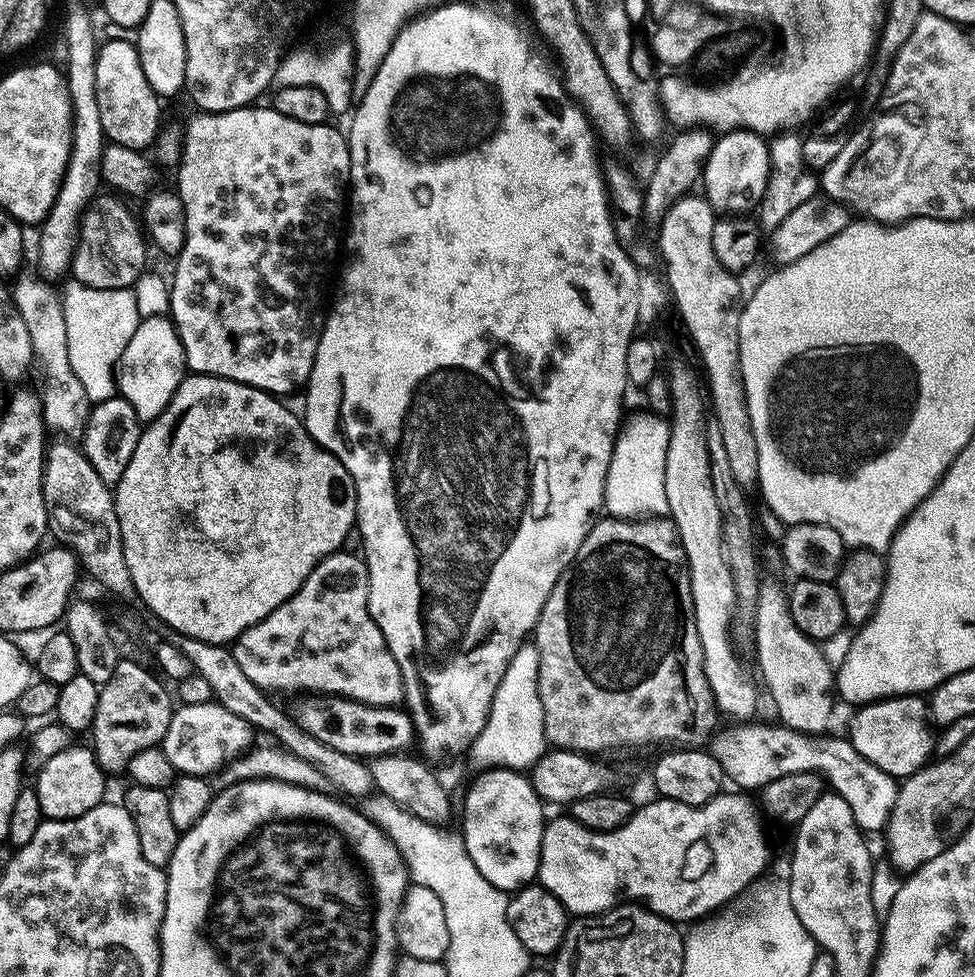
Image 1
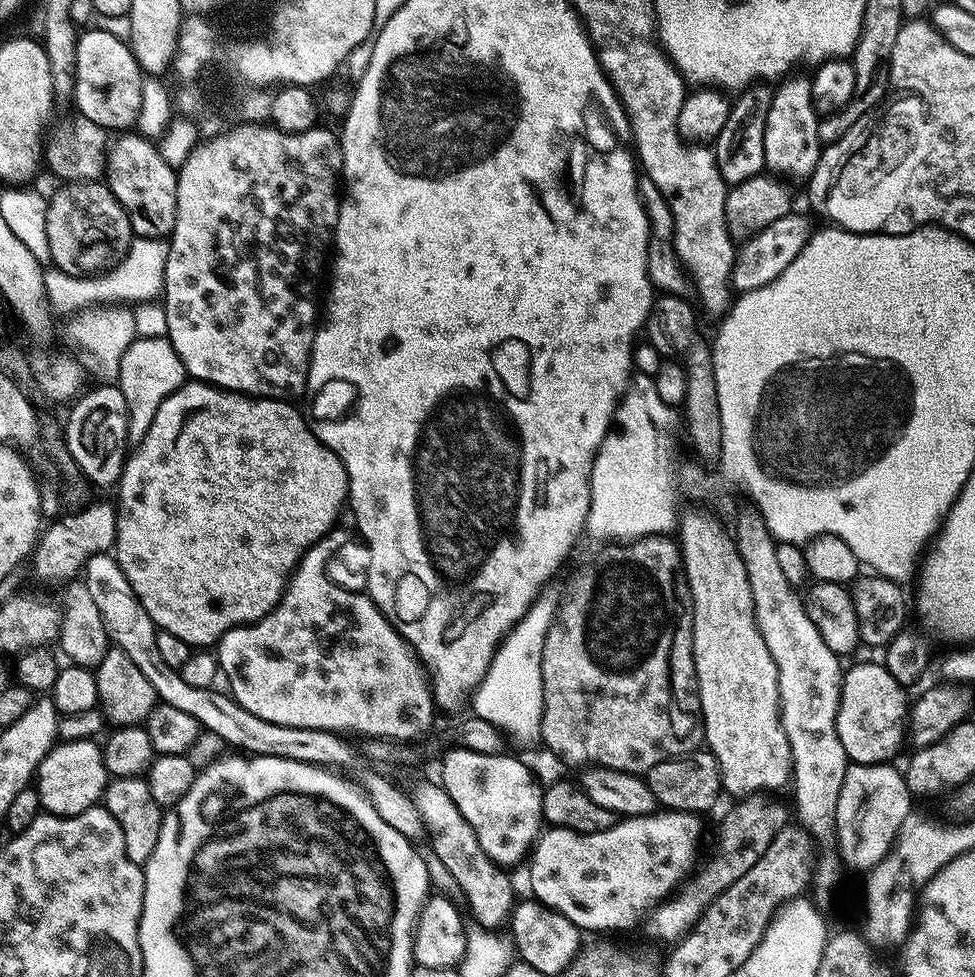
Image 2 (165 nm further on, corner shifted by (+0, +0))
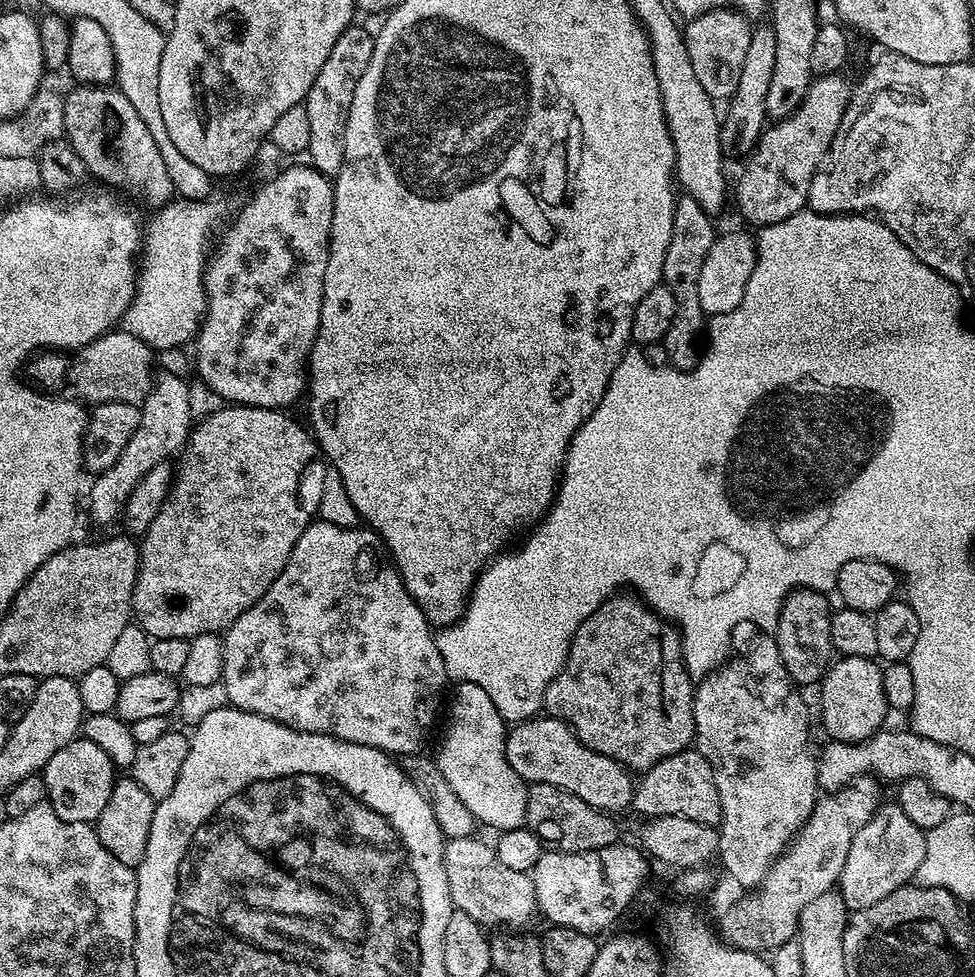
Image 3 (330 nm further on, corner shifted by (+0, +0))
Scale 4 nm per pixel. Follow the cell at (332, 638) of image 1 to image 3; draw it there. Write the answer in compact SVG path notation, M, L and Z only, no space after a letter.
M322 519L309 523L308 529L298 538L282 574L274 578L270 590L246 610L223 633L224 643L224 675L222 683L228 695L228 704L233 708L241 708L244 712L258 714L270 718L287 728L299 732L313 732L323 736L333 736L335 740L345 740L351 744L361 744L377 748L389 754L416 754L421 751L428 731L436 724L436 711L440 708L440 699L444 696L444 683L449 683L450 677L446 672L445 660L436 645L433 625L424 617L424 611L416 605L414 598L406 590L400 573L395 567L380 568L369 576L360 573L360 555L374 541L374 536L367 527L357 526L343 528L328 524Z

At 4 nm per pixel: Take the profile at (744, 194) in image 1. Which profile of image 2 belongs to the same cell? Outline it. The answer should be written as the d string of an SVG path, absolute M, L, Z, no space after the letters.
M767 83L749 84L739 93L737 100L731 101L730 118L726 118L726 126L722 134L714 141L714 151L718 170L725 184L741 184L750 178L761 175L764 166L764 131L766 130L766 114L770 110L773 89Z

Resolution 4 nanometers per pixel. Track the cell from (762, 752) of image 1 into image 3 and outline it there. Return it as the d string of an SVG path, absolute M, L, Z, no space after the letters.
M881 803L870 822L866 822L866 826L854 834L854 842L850 842L850 854L846 854L846 866L838 885L844 905L857 912L866 906L874 906L874 902L882 902L882 898L894 894L894 890L903 888L913 879L925 852L925 831L910 821L899 804Z

